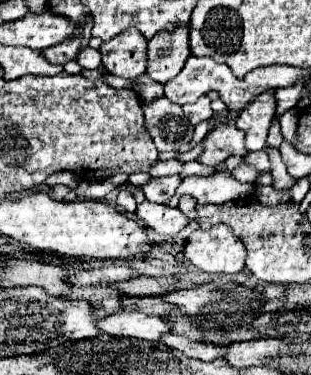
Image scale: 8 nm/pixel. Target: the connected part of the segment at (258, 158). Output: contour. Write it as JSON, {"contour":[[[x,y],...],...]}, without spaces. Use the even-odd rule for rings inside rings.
{"contour":[[[260,150],[260,152],[254,152],[254,154],[244,156],[244,162],[246,164],[254,164],[260,172],[270,172],[270,160],[268,160],[266,150]]]}

